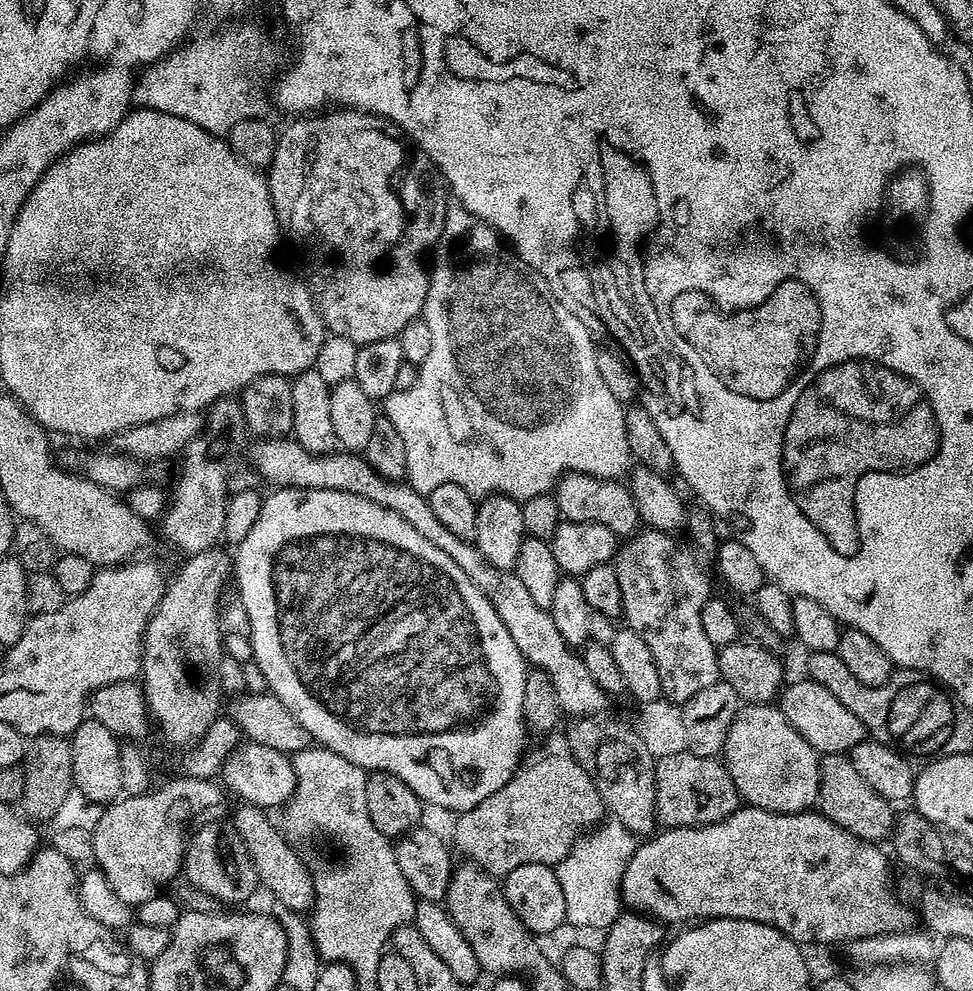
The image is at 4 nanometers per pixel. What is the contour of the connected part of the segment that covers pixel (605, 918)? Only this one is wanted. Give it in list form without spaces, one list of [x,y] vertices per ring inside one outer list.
[[[615,818],[605,819],[599,826],[581,835],[567,858],[555,865],[558,882],[562,882],[562,894],[566,894],[569,925],[606,930],[622,915],[622,885],[628,863],[637,847],[637,837]]]

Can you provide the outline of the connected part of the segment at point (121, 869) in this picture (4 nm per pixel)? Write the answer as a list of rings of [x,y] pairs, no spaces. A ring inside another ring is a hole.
[[[183,775],[177,779],[162,785],[158,790],[156,788],[145,793],[144,796],[125,795],[123,798],[114,800],[104,808],[98,825],[90,834],[95,865],[107,878],[111,890],[129,906],[141,904],[161,895],[163,888],[160,887],[170,883],[175,876],[181,875],[184,855],[188,849],[188,843],[192,840],[193,832],[207,824],[223,821],[229,811],[228,804],[224,801],[225,793],[219,783],[211,779],[198,780]]]

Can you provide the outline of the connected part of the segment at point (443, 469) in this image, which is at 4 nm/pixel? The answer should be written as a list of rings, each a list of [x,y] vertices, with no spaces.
[[[449,207],[444,219],[442,234],[434,245],[434,255],[430,260],[428,293],[422,319],[429,324],[431,331],[430,354],[419,365],[416,381],[410,390],[393,391],[382,401],[383,415],[394,424],[406,448],[406,480],[414,490],[427,494],[434,490],[434,486],[454,482],[454,486],[462,486],[462,490],[477,498],[495,494],[523,502],[536,495],[551,493],[556,481],[566,472],[581,472],[598,476],[601,480],[615,480],[629,471],[633,459],[627,446],[626,408],[618,398],[614,398],[614,394],[610,394],[609,388],[602,382],[596,357],[598,348],[597,345],[592,345],[593,333],[589,332],[577,313],[562,306],[562,302],[554,298],[554,290],[550,290],[546,278],[522,262],[511,247],[502,242],[499,232],[482,223],[465,208]]]

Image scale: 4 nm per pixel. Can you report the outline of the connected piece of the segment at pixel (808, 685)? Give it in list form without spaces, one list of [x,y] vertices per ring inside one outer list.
[[[801,678],[793,684],[792,681],[785,683],[778,697],[778,707],[786,722],[790,722],[790,726],[794,726],[794,730],[798,730],[798,734],[802,734],[802,738],[806,738],[806,742],[810,742],[810,746],[818,754],[847,754],[854,746],[858,746],[858,742],[869,739],[868,728],[862,726],[861,720],[855,714],[850,714],[850,710],[846,710],[846,706],[842,706],[842,702],[838,702],[838,698],[830,694],[830,690],[826,690],[826,686],[818,686],[818,682],[813,680]]]

